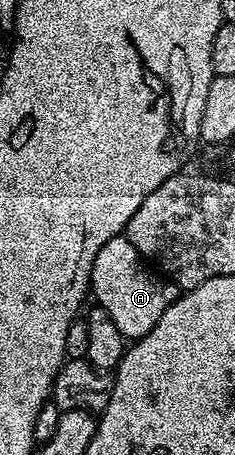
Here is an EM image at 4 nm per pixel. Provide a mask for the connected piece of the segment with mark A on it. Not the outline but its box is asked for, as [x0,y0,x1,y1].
[89,236,179,340]

